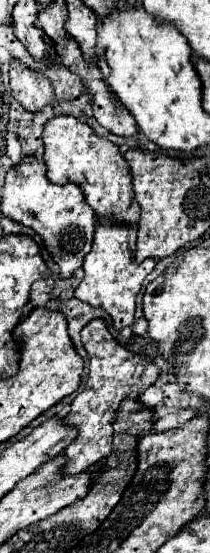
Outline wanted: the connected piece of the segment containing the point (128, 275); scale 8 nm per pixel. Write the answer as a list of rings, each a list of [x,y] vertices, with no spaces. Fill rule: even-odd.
[[[108,220],[98,222],[98,228],[94,232],[92,250],[84,256],[84,266],[82,266],[84,280],[80,282],[80,286],[74,292],[74,296],[78,300],[104,308],[112,316],[116,330],[122,330],[122,328],[134,324],[136,296],[142,288],[144,278],[156,266],[154,260],[144,260],[142,264],[136,264],[136,260],[134,260],[136,246],[134,244],[136,244],[136,226],[120,226],[120,224],[112,224]]]

